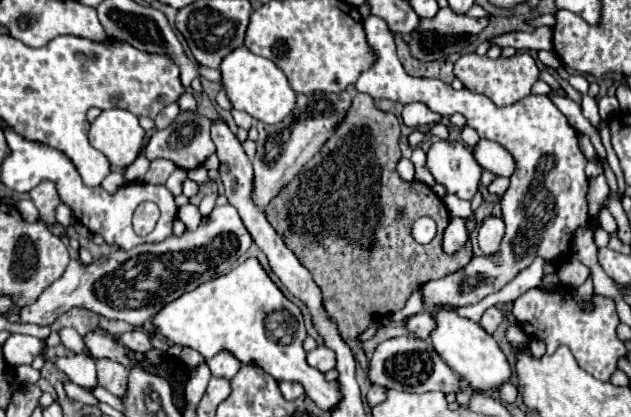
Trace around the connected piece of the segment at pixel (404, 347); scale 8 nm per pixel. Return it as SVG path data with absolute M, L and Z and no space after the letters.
M408 336L386 340L376 348L376 352L370 360L368 378L372 384L378 384L378 386L384 386L390 390L402 390L402 392L416 392L416 394L430 392L430 390L438 390L444 394L448 394L448 392L458 394L460 392L458 376L436 354L432 344L426 340L408 338Z

